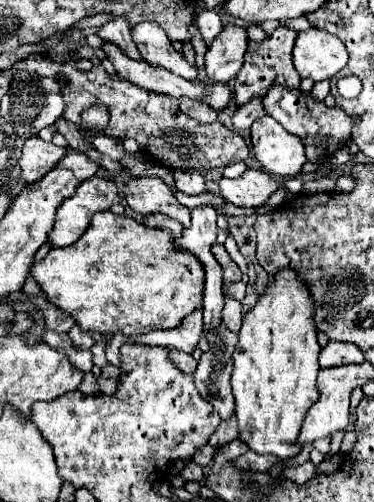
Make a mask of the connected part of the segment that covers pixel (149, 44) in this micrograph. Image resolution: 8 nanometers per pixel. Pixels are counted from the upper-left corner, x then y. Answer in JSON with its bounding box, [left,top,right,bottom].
[131,21,199,81]

